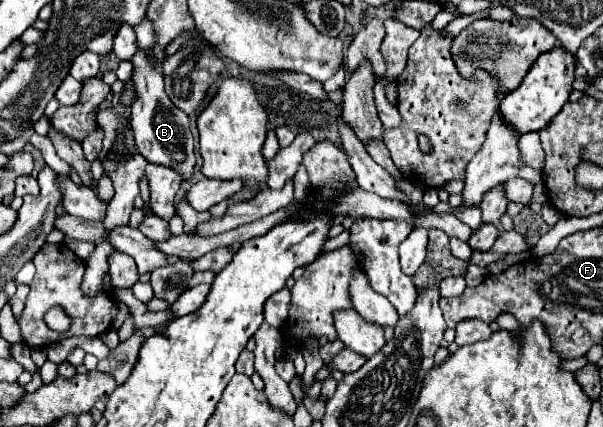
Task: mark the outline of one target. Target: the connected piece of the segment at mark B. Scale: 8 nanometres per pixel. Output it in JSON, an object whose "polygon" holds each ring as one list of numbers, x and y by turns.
{"polygon":[[143,18,143,22,139,26,135,26,135,34,137,34,139,52,135,54,135,58,131,62,135,66,133,82,135,82,137,98,131,106,131,116,129,116,129,124,131,124,133,136,135,136,135,152,145,156,145,160,149,160,151,164,175,168,175,172,179,172,179,176,183,176,183,182,189,182,193,178,193,168,195,168,193,136,189,130,189,118,185,112,175,108,175,104,165,94,161,66,153,64,147,54,155,40,151,20]]}

